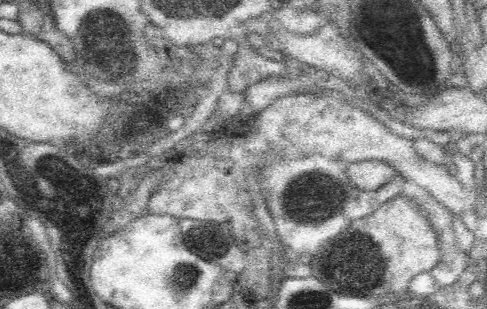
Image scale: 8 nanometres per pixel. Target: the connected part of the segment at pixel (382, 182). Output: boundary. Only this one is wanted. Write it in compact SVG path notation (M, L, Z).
M362 160L362 162L348 164L346 172L354 188L360 188L364 192L376 192L378 188L386 186L386 182L394 178L398 170L394 170L390 164L380 160Z

